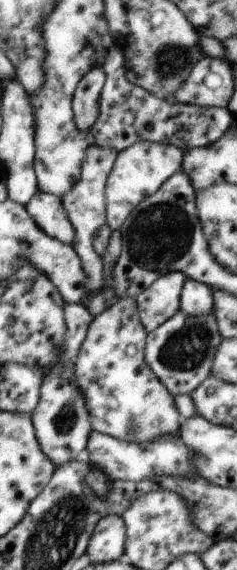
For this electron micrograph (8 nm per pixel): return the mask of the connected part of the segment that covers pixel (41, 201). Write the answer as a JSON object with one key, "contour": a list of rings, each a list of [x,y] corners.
{"contour":[[[38,191],[26,203],[26,207],[28,207],[28,215],[32,215],[32,219],[36,219],[36,223],[40,223],[40,227],[44,227],[44,233],[48,233],[52,239],[60,239],[60,243],[72,247],[76,229],[70,223],[60,197]]]}

